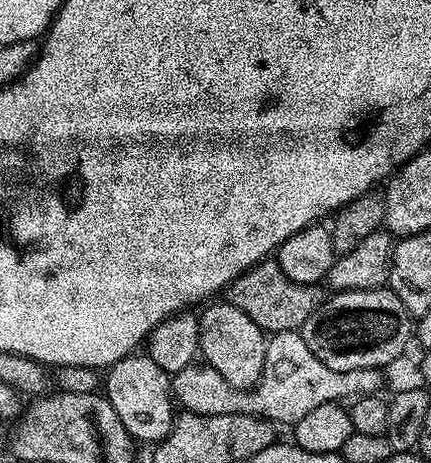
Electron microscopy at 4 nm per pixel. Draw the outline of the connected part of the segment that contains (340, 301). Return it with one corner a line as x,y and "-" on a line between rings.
388,289
379,291
339,291
330,294
325,304
299,329
307,348
327,365
337,371
349,369
384,369
391,361
404,356
409,335
414,334
414,320
407,313
403,301

